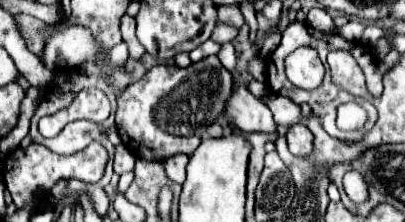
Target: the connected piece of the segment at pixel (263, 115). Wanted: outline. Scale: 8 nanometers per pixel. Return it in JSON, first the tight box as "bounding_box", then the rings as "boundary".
{"bounding_box":[224,88,276,132],"boundary":[[[236,88],[224,116],[244,132],[276,132],[276,122],[264,100],[254,98],[246,88]]]}

